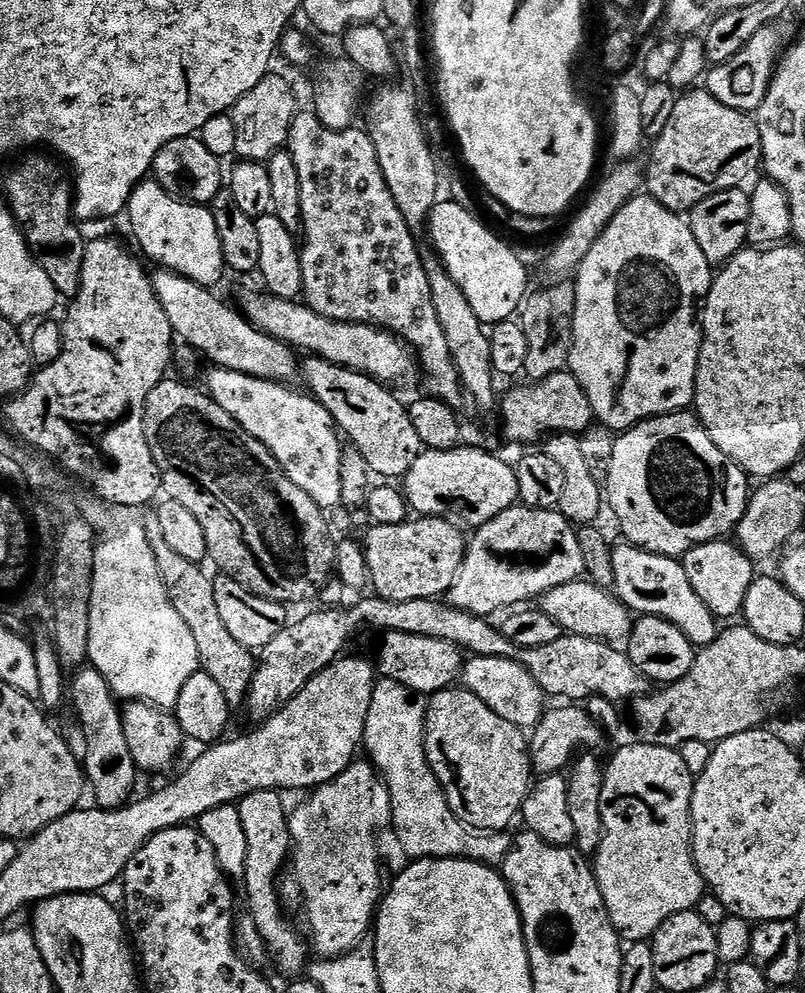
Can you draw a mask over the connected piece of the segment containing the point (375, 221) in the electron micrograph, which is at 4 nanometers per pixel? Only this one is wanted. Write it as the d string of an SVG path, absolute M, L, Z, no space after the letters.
M297 111L294 122L288 131L288 143L286 151L294 158L298 178L302 185L302 247L300 248L300 261L302 262L302 286L304 287L303 303L320 315L328 319L334 319L344 323L364 323L376 325L382 329L388 329L393 335L400 338L405 345L411 346L418 353L419 363L424 363L428 371L427 391L437 400L444 400L453 406L459 405L462 400L462 385L460 376L456 373L456 367L452 364L452 351L446 342L446 334L442 334L442 322L438 322L438 313L434 311L434 302L430 298L430 282L426 282L426 270L422 270L420 261L421 249L416 248L414 230L402 218L402 210L398 210L398 202L394 202L394 194L386 186L386 178L382 178L382 166L378 166L378 154L374 154L374 142L363 127L353 126L346 130L330 130L316 116L315 111Z

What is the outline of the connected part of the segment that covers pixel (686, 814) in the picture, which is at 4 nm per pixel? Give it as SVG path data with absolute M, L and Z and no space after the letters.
M643 742L628 744L625 748L620 748L612 756L612 761L607 761L604 769L604 781L602 782L602 842L594 857L594 871L596 881L600 887L600 893L604 899L604 909L608 911L610 922L614 930L624 942L648 942L653 934L674 914L691 912L696 907L696 903L706 895L706 885L698 866L692 857L692 785L694 777L690 774L690 769L686 767L686 762L682 762L682 754L674 748L663 748Z

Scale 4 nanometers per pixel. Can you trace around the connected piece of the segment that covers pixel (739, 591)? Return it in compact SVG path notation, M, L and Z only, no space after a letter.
M728 538L711 540L685 552L682 563L686 578L690 578L690 586L694 586L694 594L702 598L706 610L710 610L713 616L724 621L731 616L739 617L743 613L746 590L750 590L754 579L754 562L740 549L739 544Z

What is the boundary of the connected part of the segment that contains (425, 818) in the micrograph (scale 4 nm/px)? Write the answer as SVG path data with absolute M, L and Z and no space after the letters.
M387 678L377 679L374 694L370 698L370 710L366 714L366 730L362 748L365 753L368 751L367 759L376 765L384 785L390 790L391 827L396 828L396 836L400 839L405 854L412 860L433 860L456 856L460 860L477 860L493 866L503 865L506 854L512 849L513 837L507 831L477 834L450 810L438 778L432 767L428 765L428 755L424 745L424 723L427 713L426 700L421 693L411 692L406 686L402 686L402 682L394 682Z

